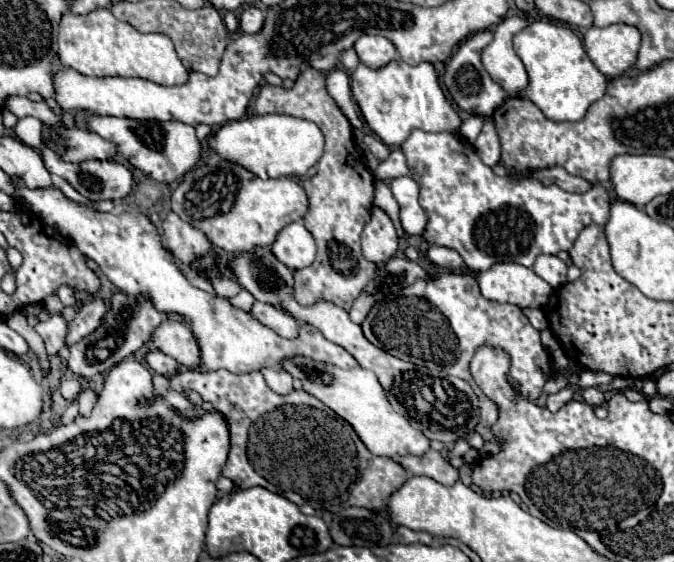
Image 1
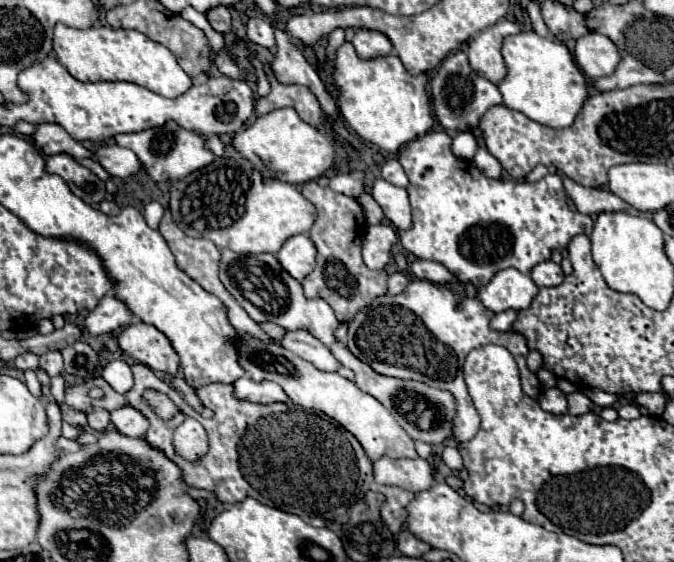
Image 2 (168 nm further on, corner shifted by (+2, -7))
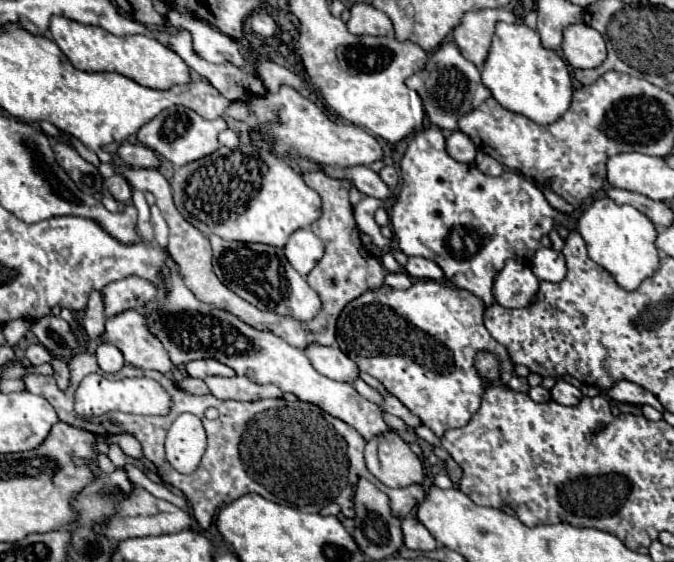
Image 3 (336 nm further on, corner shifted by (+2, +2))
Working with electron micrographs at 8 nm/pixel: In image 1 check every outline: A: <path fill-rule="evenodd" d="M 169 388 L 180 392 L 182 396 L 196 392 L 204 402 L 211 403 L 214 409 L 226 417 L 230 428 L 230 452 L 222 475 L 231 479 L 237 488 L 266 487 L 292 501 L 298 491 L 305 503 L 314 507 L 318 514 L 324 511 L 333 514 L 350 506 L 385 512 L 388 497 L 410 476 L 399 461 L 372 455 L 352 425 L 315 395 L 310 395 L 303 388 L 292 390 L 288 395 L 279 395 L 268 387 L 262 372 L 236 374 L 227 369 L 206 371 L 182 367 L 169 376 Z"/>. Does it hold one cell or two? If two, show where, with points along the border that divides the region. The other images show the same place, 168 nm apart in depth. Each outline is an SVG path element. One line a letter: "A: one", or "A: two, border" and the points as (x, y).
A: one

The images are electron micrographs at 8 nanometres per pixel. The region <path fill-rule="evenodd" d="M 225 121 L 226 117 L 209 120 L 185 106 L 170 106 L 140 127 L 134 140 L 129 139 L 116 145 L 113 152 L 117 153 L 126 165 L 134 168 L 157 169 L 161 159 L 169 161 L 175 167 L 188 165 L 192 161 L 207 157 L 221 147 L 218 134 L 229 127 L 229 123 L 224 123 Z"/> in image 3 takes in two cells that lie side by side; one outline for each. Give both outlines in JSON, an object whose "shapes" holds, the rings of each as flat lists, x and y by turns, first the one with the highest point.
{"shapes":[[[170,106,140,127,134,136,134,141,146,145,156,152,160,159,169,161,175,167,184,166,207,157,221,147,218,134,229,127,229,123,224,123,225,121,226,117,209,120,185,106]],[[132,139,116,145,113,152,117,153,126,165,134,168,157,169,161,163,156,152]]]}

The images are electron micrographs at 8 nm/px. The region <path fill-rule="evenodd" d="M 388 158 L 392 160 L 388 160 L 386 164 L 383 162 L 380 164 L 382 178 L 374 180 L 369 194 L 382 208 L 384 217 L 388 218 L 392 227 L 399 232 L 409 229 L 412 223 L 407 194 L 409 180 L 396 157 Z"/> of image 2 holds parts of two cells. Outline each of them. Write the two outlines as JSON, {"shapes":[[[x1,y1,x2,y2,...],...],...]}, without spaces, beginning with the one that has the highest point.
{"shapes":[[[388,157,389,159,386,164,382,162,381,165,381,176,386,182,390,182,390,184,394,184,394,186,398,186,399,188,407,189,409,180,406,177,406,173,404,173,404,169,400,165,400,162,396,159,396,157]],[[376,178,373,183,369,194,382,208,384,217,390,220,392,227,398,232,409,229,412,213,407,189,394,186,383,178]]]}

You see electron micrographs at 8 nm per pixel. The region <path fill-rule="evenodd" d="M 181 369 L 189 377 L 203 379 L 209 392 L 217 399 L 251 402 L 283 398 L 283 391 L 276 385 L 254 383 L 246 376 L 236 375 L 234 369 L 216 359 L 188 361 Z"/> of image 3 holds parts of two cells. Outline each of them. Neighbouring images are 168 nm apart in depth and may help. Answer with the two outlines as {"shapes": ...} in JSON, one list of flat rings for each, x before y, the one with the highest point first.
{"shapes":[[[211,358,188,361,181,369,189,377,198,379,206,379,206,377,210,376,232,377,236,375,234,369,221,363,221,361]],[[210,376,203,379,209,392,217,399,235,401,259,401,269,398,283,398,283,391,272,384,254,383,246,376]]]}

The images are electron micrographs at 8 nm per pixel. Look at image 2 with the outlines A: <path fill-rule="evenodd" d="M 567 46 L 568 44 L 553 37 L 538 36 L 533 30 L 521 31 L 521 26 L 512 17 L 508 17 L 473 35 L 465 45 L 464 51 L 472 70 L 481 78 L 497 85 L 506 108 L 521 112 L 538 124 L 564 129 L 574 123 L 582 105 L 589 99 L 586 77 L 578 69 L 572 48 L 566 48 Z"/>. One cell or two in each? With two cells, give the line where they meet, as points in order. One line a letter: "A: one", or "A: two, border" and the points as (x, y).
A: two, border (520, 31), (508, 35), (501, 42), (500, 53), (505, 74), (497, 85)

